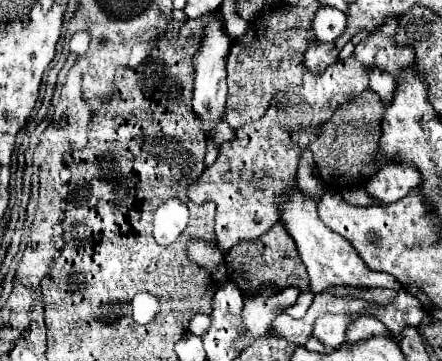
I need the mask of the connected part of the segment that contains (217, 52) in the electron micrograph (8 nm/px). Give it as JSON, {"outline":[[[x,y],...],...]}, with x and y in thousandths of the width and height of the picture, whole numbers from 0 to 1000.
{"outline":[[[482,50],[464,83],[464,105],[455,122],[450,150],[441,150],[441,260],[437,260],[437,310],[455,338],[455,366],[468,382],[468,410],[464,410],[464,460],[477,460],[495,427],[495,399],[477,382],[486,366],[486,349],[505,332],[509,310],[509,283],[514,283],[514,227],[509,227],[509,150],[518,144],[523,105],[509,94],[500,78],[495,55]]]}

